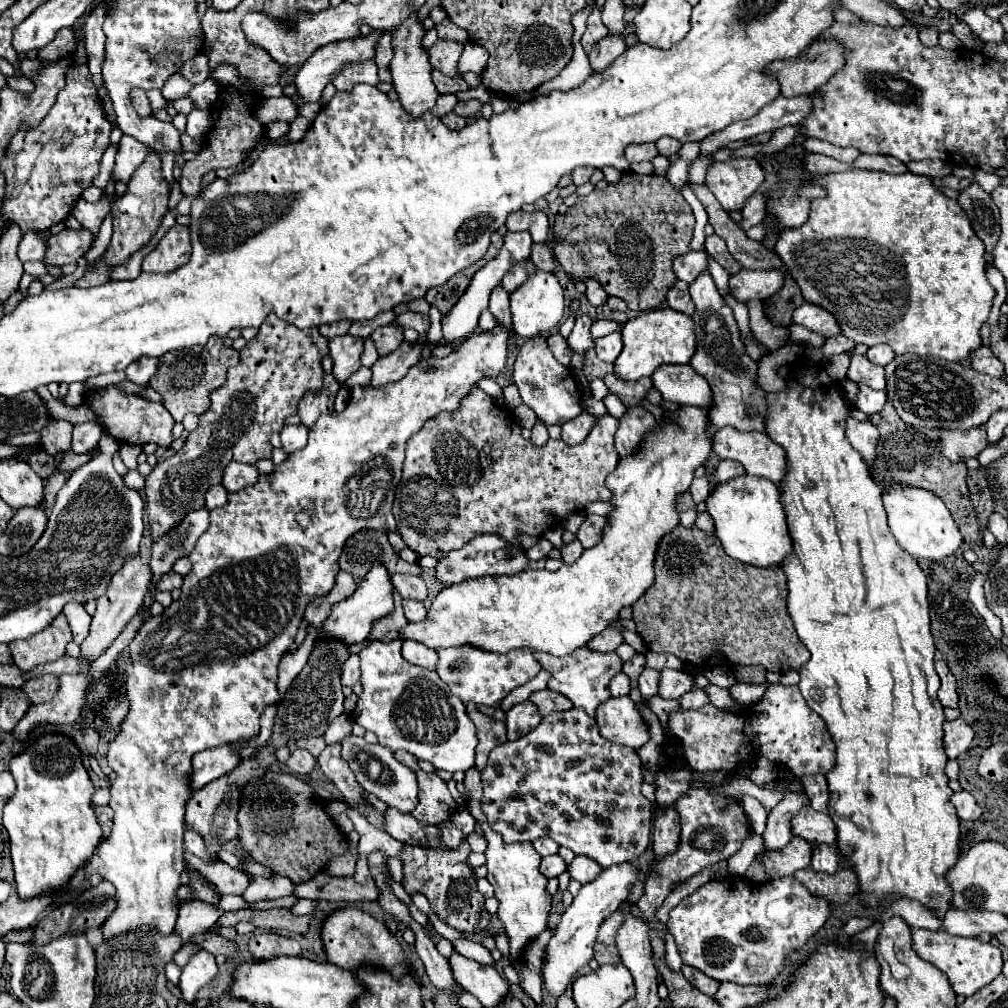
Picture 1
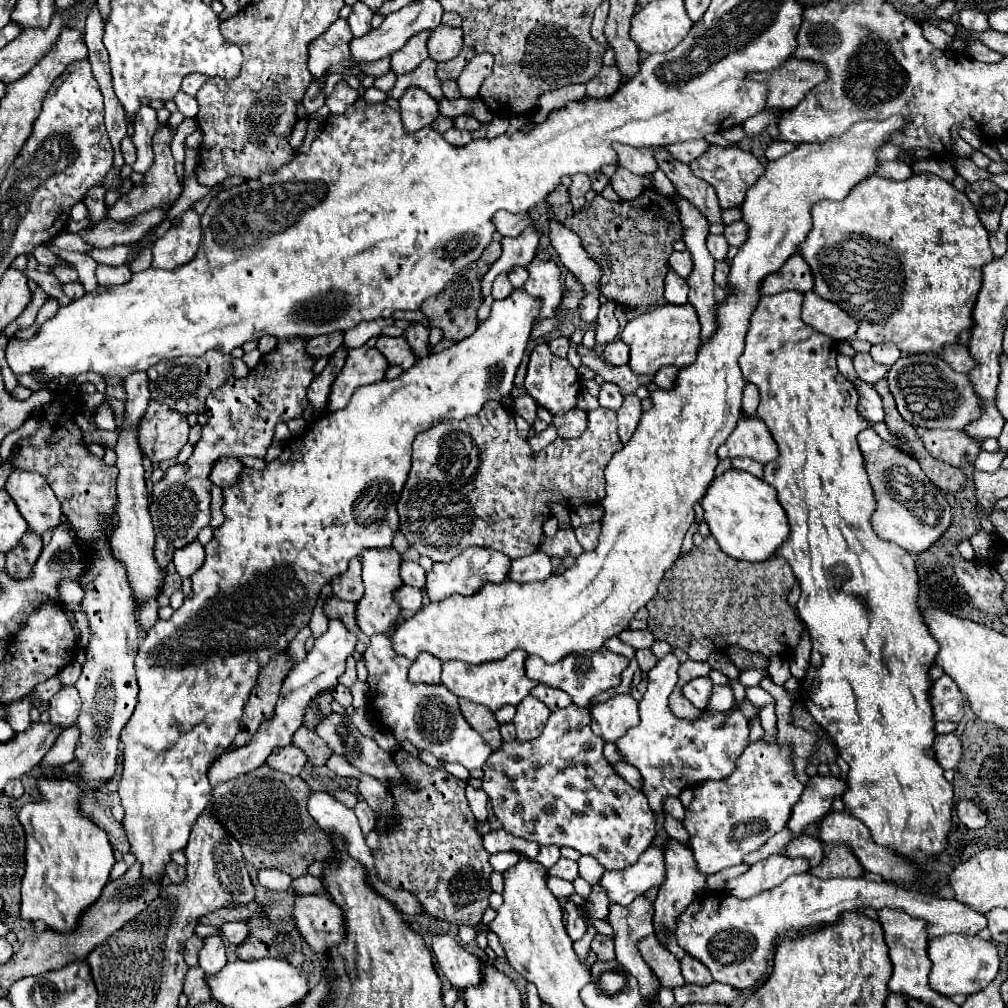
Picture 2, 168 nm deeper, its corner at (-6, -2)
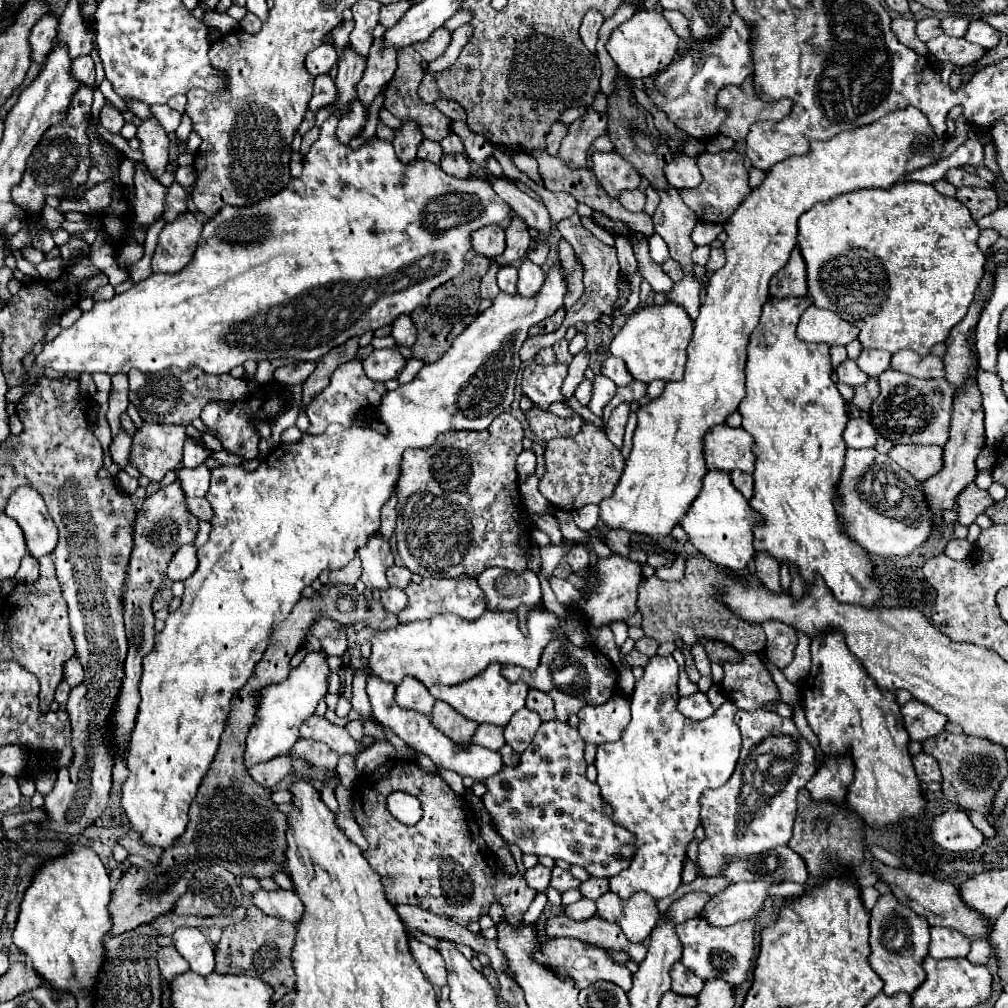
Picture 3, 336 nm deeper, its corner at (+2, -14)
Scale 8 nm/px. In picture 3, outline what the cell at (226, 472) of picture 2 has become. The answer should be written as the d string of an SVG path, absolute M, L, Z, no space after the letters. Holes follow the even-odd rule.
M200 464L196 468L176 468L176 478L178 478L186 498L206 496L208 484L210 484L210 470L204 464Z

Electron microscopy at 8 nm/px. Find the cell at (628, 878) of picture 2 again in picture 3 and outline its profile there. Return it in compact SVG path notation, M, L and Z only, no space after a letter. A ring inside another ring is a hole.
M652 656L644 668L644 676L636 680L634 694L630 696L632 720L624 728L624 734L614 744L600 744L594 766L598 770L596 784L606 806L612 808L612 822L630 830L636 838L636 854L630 860L628 870L610 878L610 890L620 898L630 898L634 892L644 890L656 900L676 892L682 882L682 868L686 860L686 848L694 840L694 830L700 824L700 798L708 788L718 788L732 776L742 738L732 722L738 712L732 702L724 702L712 718L702 722L690 720L676 710L678 704L678 664L672 656Z

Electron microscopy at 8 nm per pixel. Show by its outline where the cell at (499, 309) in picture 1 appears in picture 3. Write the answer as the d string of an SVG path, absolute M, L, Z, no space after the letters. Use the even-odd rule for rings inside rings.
M490 260L490 268L488 268L486 276L484 276L482 282L480 282L480 296L482 296L482 298L494 300L496 294L500 292L498 284L496 284L496 272L498 272L498 270L500 270L500 266L498 266L494 260Z

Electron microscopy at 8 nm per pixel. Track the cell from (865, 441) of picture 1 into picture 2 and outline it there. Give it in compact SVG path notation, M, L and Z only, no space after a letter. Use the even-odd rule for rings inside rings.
M866 428L858 434L858 446L862 450L866 472L876 494L876 512L872 516L876 534L880 534L884 540L900 544L904 550L914 554L932 548L952 524L950 506L944 492L926 478L914 458L890 446L872 428Z

